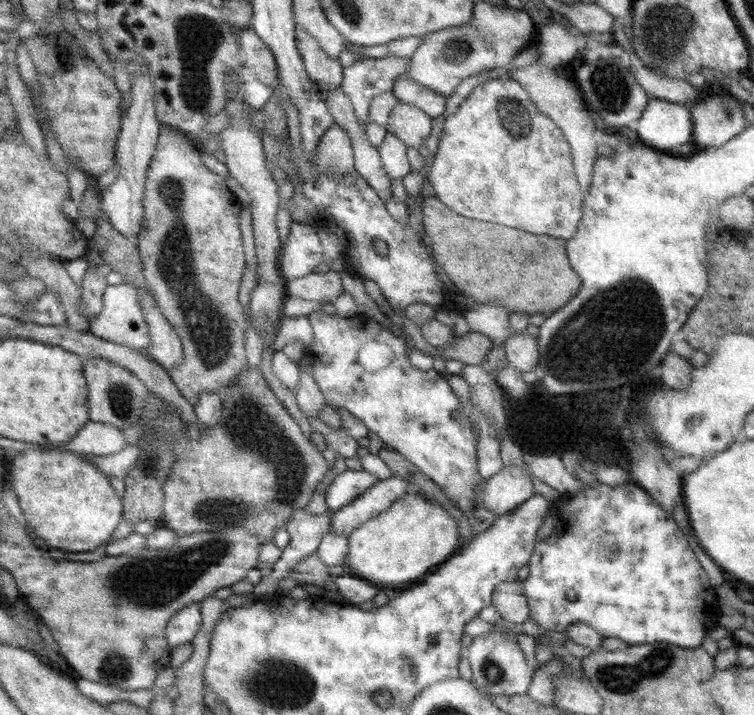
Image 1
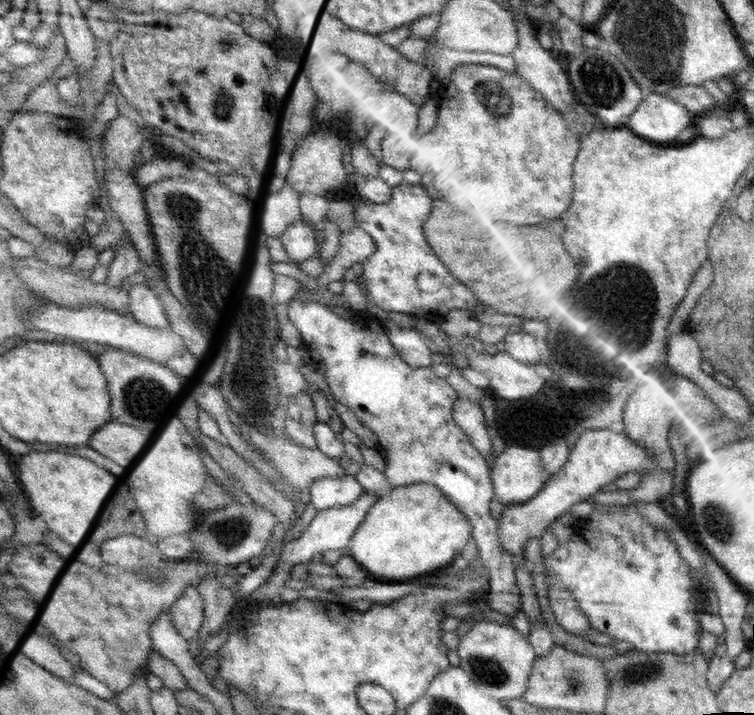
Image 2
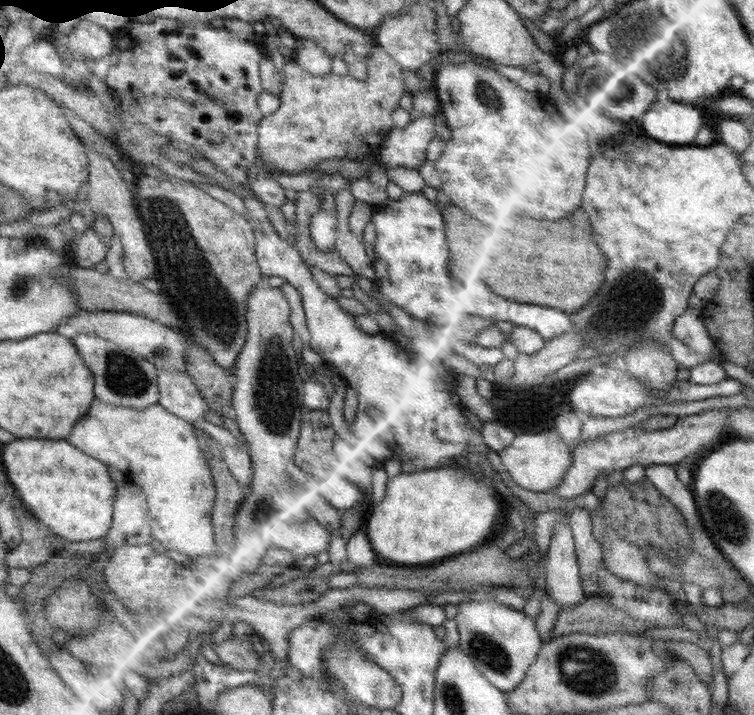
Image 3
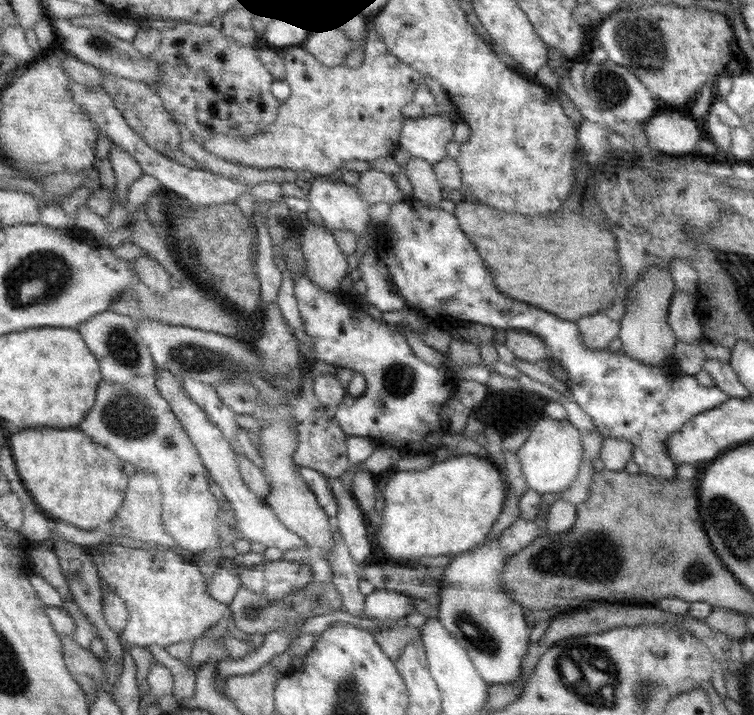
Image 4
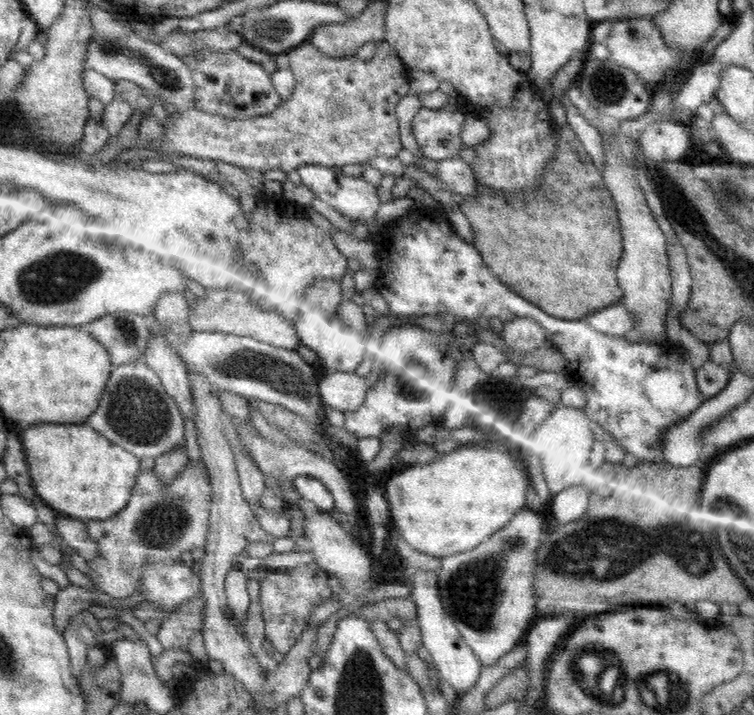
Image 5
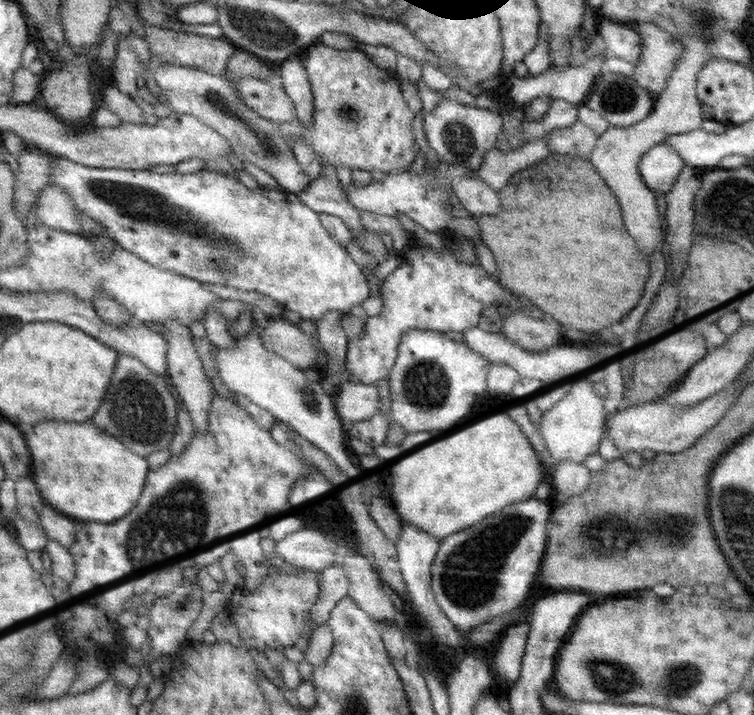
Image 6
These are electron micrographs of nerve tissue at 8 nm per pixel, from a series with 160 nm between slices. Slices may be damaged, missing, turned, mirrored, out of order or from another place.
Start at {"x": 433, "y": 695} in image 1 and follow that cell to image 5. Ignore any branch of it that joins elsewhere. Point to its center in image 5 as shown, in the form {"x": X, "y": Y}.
{"x": 456, "y": 662}

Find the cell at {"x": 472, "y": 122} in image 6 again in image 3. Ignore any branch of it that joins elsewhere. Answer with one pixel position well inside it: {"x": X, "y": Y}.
{"x": 407, "y": 147}

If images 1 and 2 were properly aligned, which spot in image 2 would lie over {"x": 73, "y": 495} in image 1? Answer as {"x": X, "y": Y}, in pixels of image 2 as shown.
{"x": 89, "y": 505}

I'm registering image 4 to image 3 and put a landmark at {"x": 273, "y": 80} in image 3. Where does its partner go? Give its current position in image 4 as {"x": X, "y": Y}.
{"x": 277, "y": 75}

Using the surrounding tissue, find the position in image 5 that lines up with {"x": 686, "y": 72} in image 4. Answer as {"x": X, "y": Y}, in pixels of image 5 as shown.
{"x": 682, "y": 70}

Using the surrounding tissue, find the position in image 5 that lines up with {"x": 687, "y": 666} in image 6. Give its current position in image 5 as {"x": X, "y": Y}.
{"x": 692, "y": 671}

